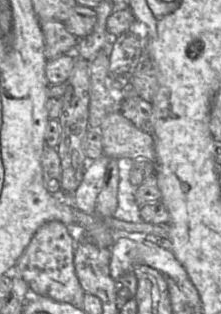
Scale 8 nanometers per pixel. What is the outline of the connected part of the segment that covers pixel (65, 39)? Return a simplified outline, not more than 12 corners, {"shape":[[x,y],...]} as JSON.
{"shape":[[42,20],[47,61],[74,52],[64,22]]}

